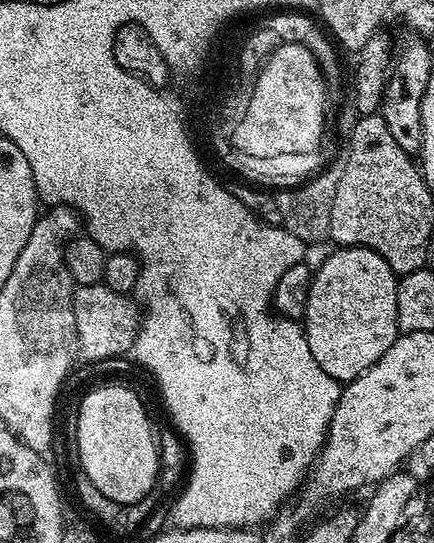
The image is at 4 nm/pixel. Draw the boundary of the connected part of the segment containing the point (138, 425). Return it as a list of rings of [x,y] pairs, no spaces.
[[[109,383],[82,397],[81,408],[77,411],[77,455],[81,458],[80,470],[92,481],[95,489],[99,489],[103,497],[111,497],[111,501],[138,503],[143,497],[153,495],[158,486],[159,443],[155,433],[153,437],[153,427],[140,397],[129,387]]]

